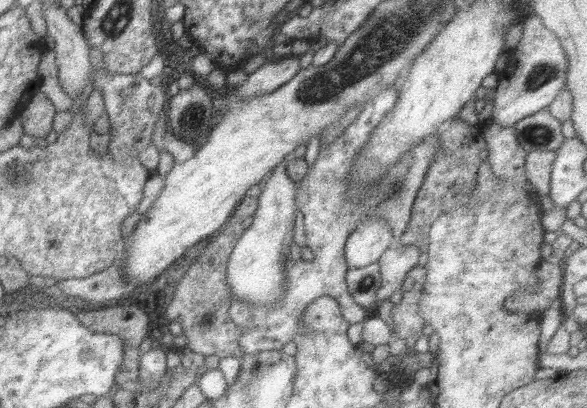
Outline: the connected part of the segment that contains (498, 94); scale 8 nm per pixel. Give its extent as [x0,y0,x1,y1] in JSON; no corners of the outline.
[491,16,569,128]

